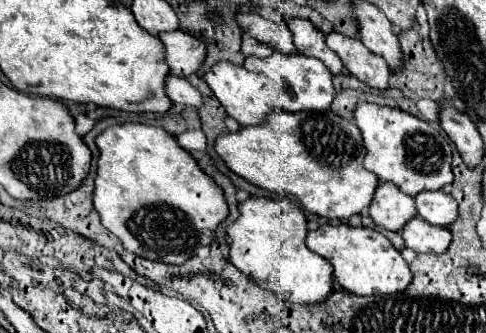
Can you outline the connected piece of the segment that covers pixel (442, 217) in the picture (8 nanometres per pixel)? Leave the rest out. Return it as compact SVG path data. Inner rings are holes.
M421 192L421 196L415 196L415 204L419 216L437 226L449 226L459 216L455 198L445 192Z

